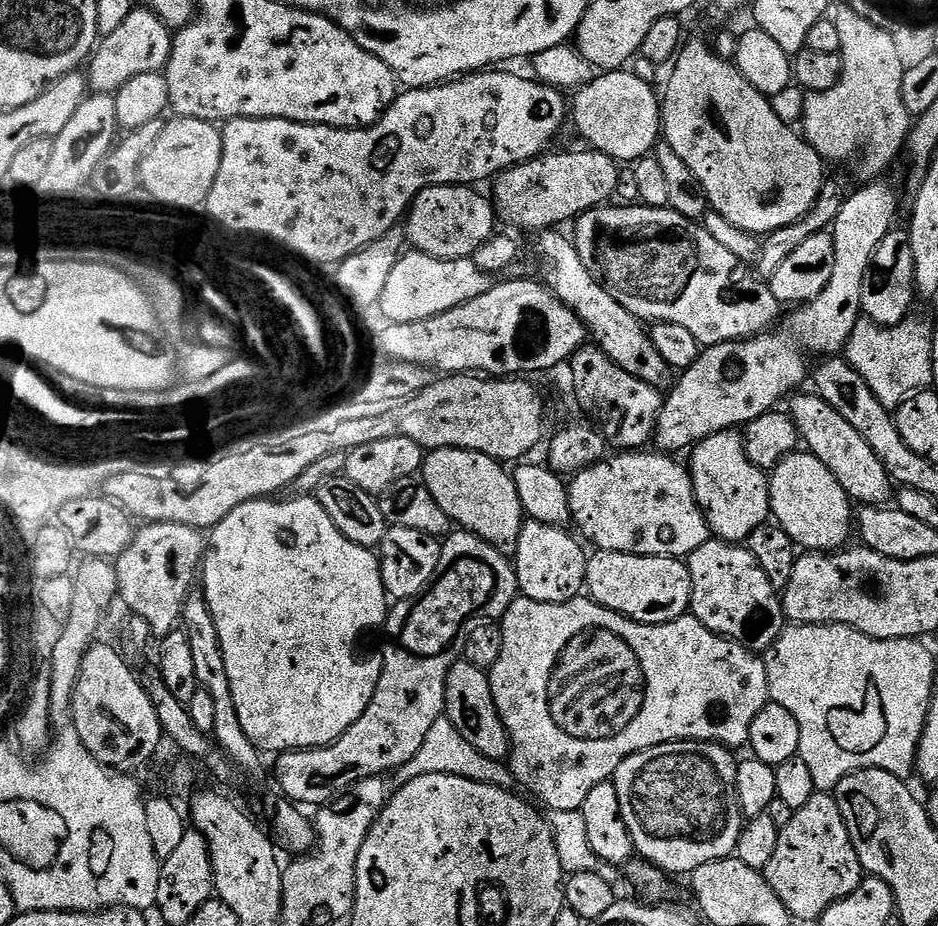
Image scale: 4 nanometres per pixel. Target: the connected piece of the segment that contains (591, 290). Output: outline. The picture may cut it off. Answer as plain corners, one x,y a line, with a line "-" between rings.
545,230
535,237
536,248
544,255
548,269
542,277
543,283
551,288
553,296
561,300
567,308
574,310
584,322
584,327
596,339
595,347
609,356
622,370
634,374
647,384
663,385
664,375
670,368
662,355
655,349
649,336
649,329
634,314
630,314
621,304
614,302
599,280
594,279
590,270
582,266
575,243
563,236
560,230

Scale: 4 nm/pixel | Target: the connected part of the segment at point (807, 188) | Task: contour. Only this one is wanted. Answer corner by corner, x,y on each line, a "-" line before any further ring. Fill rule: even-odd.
689,39
687,43
681,47
674,63
671,65
672,73
668,76
668,85
665,86
664,92
662,88
662,136
663,139
677,152
678,158
682,158
682,162
686,162
686,166
690,166
690,170
694,170
694,178
698,178
698,182
702,186
702,190
706,194
711,211
726,220
729,224
737,227
746,233
751,233
757,238
763,238
774,230
782,230
782,226
790,226
794,222
798,222
803,216
814,206
814,202
820,197
820,191
824,188
826,173
826,161
824,157
819,156
813,149
811,144
804,139
799,131
796,132
772,109
773,101
769,97
764,96
754,86
750,86
750,82
746,82
743,74
737,70
735,63
731,60
724,60
717,56
713,49
703,44
700,40

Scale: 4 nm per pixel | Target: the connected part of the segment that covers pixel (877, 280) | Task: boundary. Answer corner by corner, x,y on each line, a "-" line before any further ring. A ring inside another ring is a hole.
893,230
882,238
878,250
874,250
874,258
866,270
866,278
862,278
862,302
860,311
867,319
884,328
901,324
909,319
912,299
917,299
916,275
914,274
914,250
910,246
907,231

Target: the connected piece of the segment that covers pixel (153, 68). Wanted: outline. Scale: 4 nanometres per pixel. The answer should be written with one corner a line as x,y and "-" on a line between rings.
133,7
126,22
114,34
103,37
93,51
86,68
91,91
96,94
115,94
126,82
140,74
163,73
172,53
173,39
173,33
165,26
164,21
149,8

